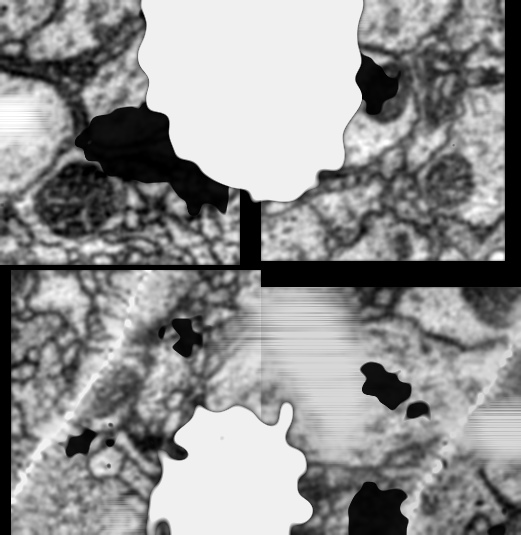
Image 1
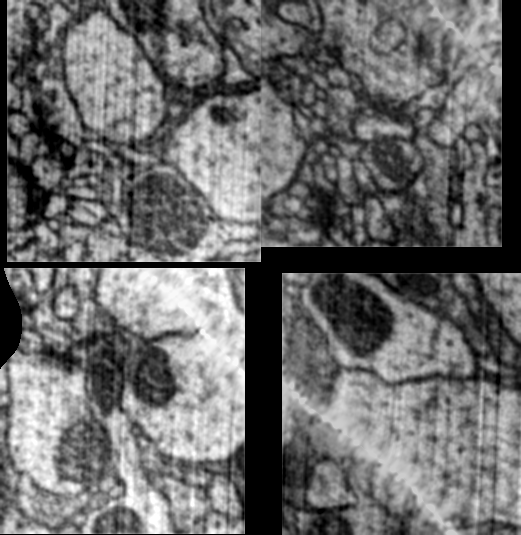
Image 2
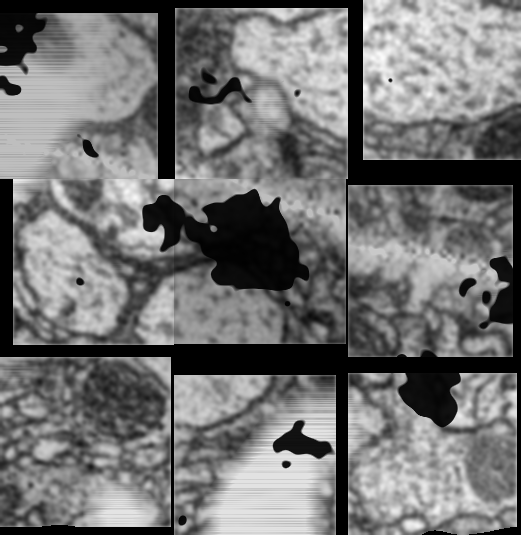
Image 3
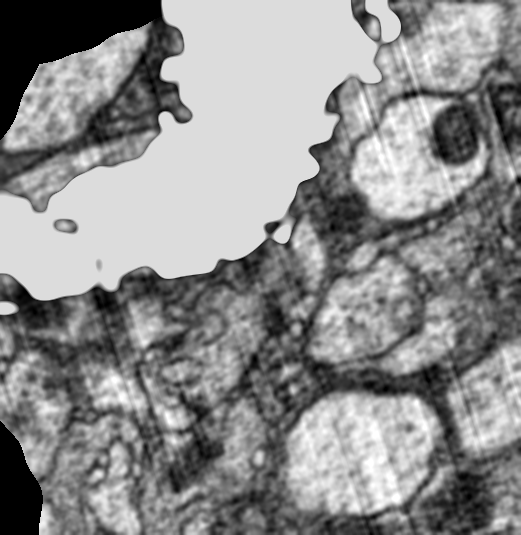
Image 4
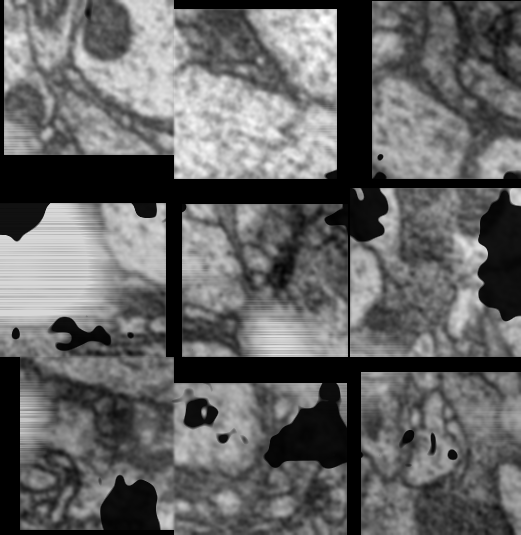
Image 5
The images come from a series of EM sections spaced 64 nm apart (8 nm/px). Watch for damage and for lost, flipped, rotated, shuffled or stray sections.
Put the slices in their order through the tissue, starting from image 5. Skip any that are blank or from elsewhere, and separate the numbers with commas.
5, 4, 1, 3, 2

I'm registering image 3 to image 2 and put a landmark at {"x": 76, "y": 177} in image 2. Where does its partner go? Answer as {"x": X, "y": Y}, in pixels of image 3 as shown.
{"x": 28, "y": 375}

